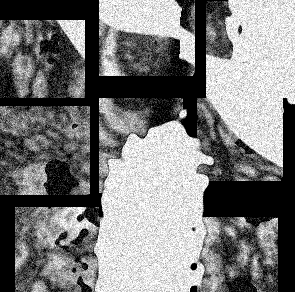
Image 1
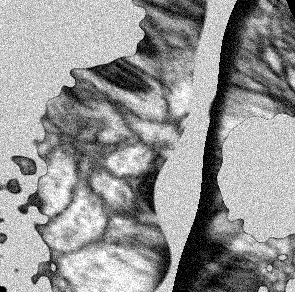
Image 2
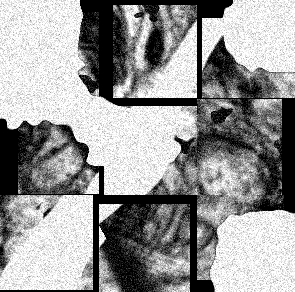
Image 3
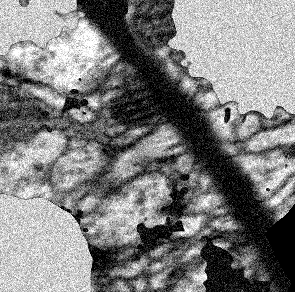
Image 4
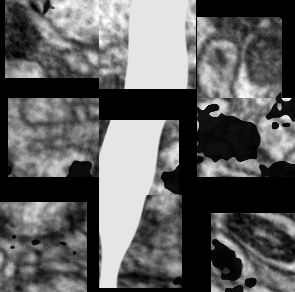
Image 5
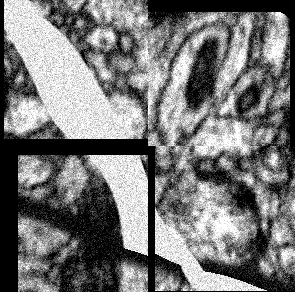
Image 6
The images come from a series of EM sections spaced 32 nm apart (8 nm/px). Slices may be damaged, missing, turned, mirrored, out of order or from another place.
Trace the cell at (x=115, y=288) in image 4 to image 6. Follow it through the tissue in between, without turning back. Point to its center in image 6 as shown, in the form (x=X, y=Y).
(x=291, y=261)

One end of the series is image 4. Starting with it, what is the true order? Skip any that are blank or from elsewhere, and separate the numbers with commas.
4, 5, 2, 3, 1, 6

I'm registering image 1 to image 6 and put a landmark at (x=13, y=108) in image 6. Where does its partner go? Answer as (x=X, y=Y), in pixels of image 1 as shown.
(x=19, y=180)

